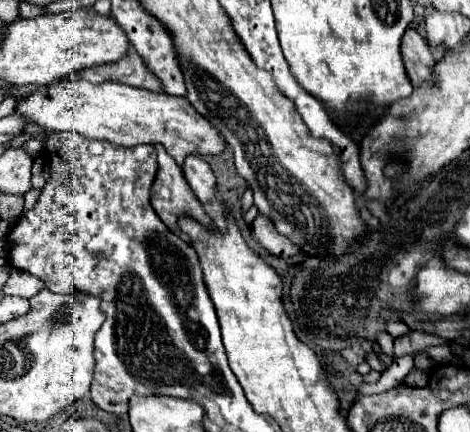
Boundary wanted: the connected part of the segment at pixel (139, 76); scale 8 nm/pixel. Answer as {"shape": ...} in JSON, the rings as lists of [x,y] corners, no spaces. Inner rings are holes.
{"shape":[[[129,48],[127,56],[117,64],[117,66],[93,66],[93,68],[83,68],[75,74],[71,74],[69,78],[85,78],[93,84],[103,82],[103,80],[117,80],[135,88],[145,88],[151,92],[163,92],[163,84],[159,84],[159,78],[147,68],[147,64],[143,64],[143,60],[139,60],[139,54]]]}

